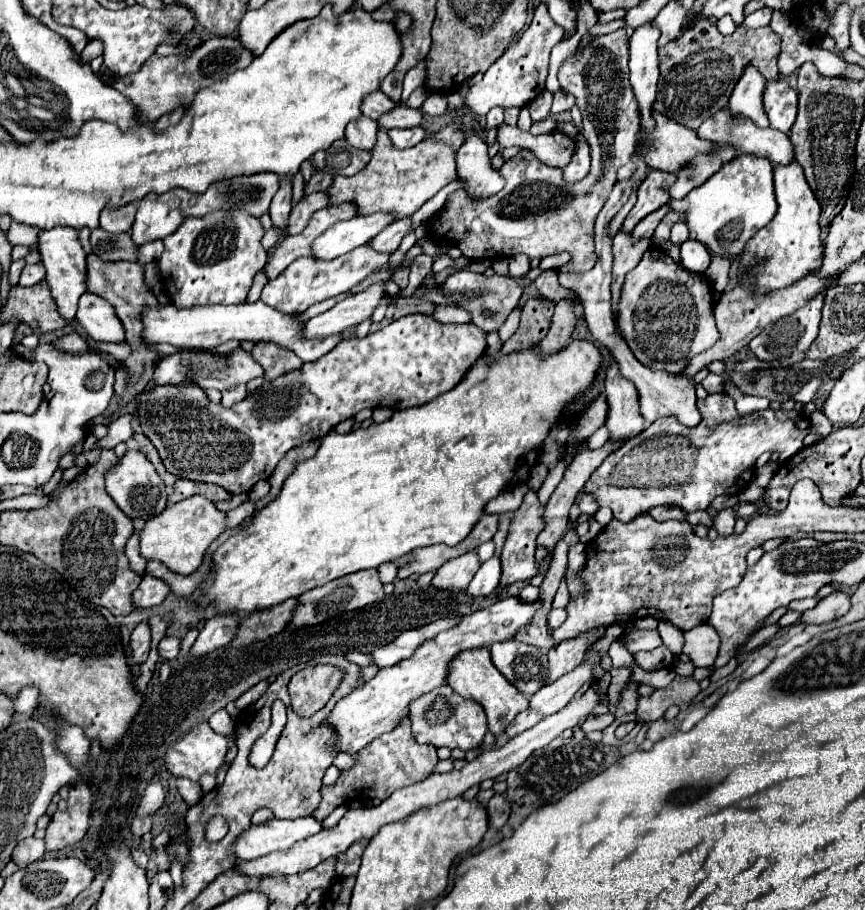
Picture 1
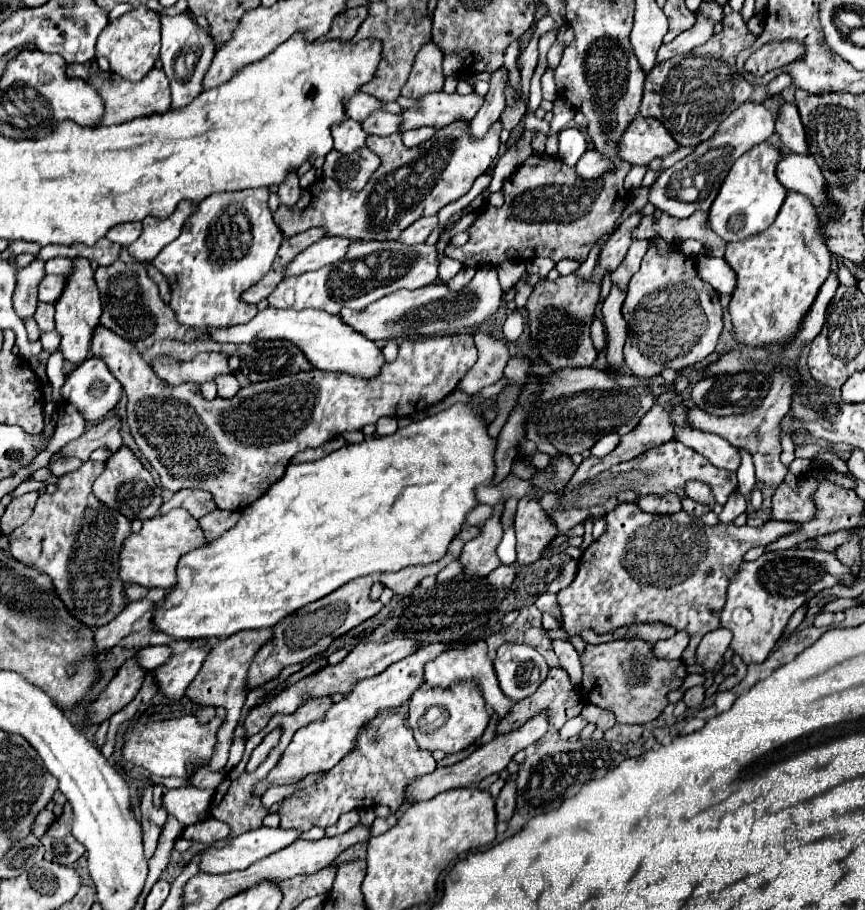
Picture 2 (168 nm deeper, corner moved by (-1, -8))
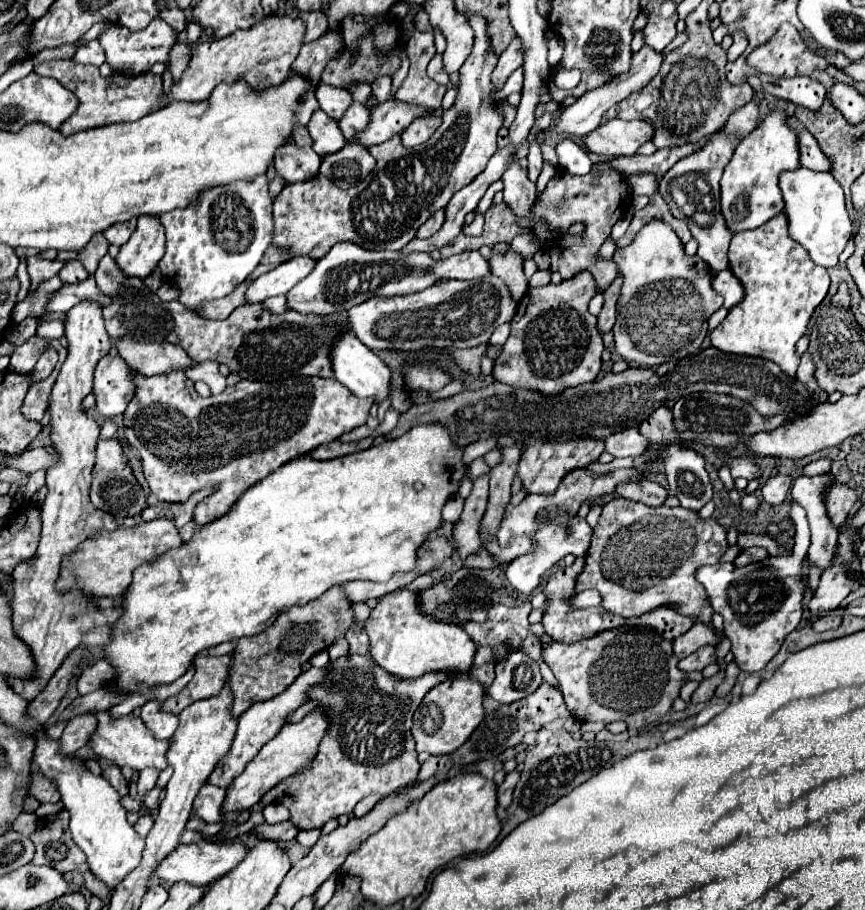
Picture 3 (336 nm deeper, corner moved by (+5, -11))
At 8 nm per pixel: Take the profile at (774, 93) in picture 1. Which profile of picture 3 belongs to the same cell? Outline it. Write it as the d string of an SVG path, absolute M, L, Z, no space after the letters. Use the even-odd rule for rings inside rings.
M803 128L803 130L797 130L797 140L799 140L799 162L801 162L801 166L827 172L831 164L827 162L827 156L821 154L815 138Z

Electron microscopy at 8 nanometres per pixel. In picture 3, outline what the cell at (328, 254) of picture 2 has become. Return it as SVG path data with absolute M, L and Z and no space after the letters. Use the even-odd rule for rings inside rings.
M293 256L291 260L279 264L275 270L259 276L247 290L247 302L259 304L271 296L287 294L315 268L315 264L317 260L311 256Z

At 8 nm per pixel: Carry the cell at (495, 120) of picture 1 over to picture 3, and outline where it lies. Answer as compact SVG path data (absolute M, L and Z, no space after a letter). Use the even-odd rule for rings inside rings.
M469 16L469 24L475 30L475 46L459 70L459 94L455 104L443 112L439 130L425 144L415 148L405 148L399 136L369 146L367 150L377 160L377 166L365 182L353 188L341 190L321 174L285 186L273 202L273 244L287 246L287 250L291 248L291 256L307 254L311 258L323 258L337 242L355 242L363 248L401 250L415 238L417 226L435 210L445 208L457 190L485 170L489 158L497 150L495 138L501 128L501 114L493 108L495 100L489 98L493 90L491 70L495 68L497 56L491 54L483 18ZM365 214L367 220L371 220L367 226Z

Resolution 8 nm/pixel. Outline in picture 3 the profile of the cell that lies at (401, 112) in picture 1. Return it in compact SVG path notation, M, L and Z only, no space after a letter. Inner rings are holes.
M353 102L347 114L343 114L343 118L339 120L339 128L343 130L343 136L347 140L355 140L355 136L369 126L369 114L371 114L369 108L365 108L359 102Z

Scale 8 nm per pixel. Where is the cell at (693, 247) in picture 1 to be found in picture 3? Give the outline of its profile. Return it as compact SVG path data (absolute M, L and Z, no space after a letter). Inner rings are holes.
M729 270L715 272L711 286L719 296L723 296L727 310L733 308L735 304L739 304L739 300L743 300L743 286Z

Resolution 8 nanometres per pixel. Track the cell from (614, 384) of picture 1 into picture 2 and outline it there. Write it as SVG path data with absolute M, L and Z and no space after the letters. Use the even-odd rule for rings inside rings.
M613 285L611 295L603 303L603 323L605 323L605 333L607 333L607 361L611 363L609 371L619 371L623 365L623 345L627 337L627 325L621 315L621 305L623 305L625 293Z

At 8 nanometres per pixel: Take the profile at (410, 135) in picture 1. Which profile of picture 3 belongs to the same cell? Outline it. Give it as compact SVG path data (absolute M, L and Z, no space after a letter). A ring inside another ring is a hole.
M431 114L431 116L417 118L417 120L401 134L403 146L413 148L413 146L419 146L419 144L427 142L427 140L433 136L433 132L439 128L439 124L441 124L441 118L439 118L439 116L433 116L433 114Z

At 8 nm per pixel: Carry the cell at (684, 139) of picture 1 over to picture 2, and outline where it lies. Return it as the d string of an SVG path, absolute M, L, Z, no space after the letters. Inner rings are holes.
M637 113L633 123L625 129L625 135L621 135L619 155L631 165L649 165L655 157L665 157L677 147L679 145L673 143L673 137L657 119L645 119Z

